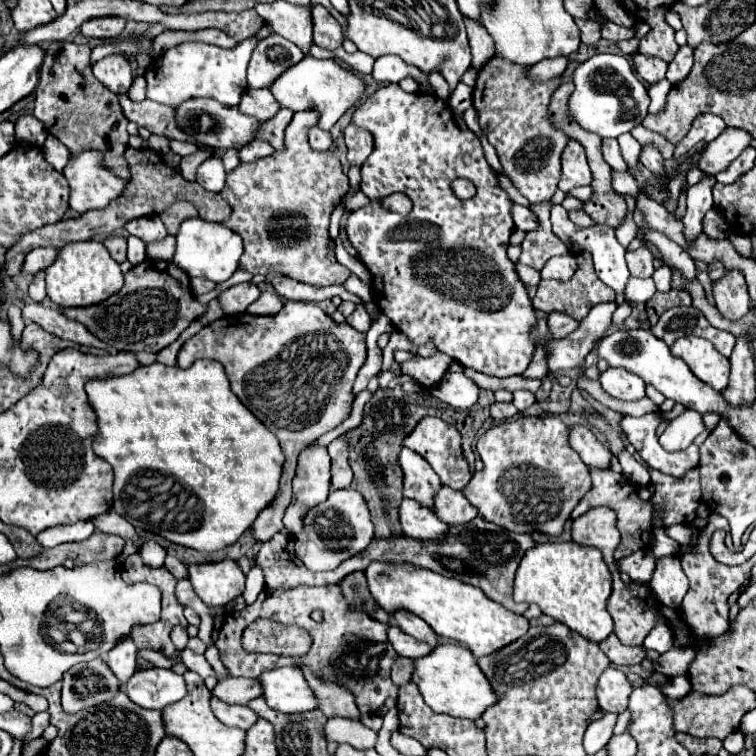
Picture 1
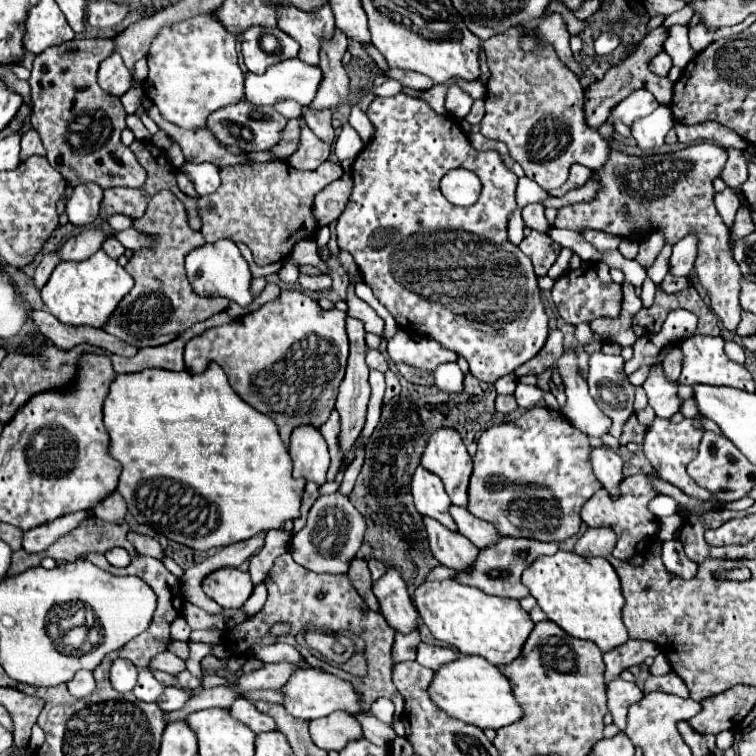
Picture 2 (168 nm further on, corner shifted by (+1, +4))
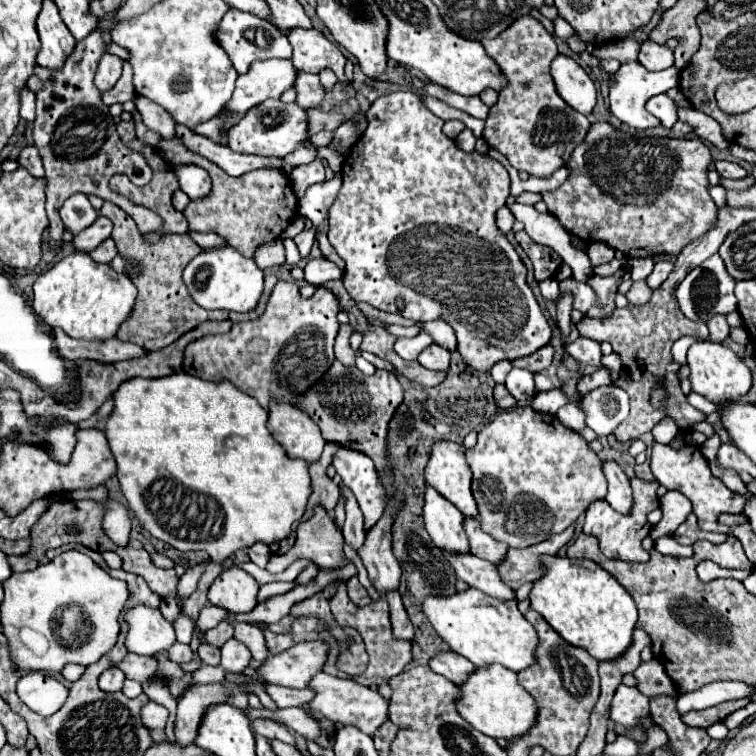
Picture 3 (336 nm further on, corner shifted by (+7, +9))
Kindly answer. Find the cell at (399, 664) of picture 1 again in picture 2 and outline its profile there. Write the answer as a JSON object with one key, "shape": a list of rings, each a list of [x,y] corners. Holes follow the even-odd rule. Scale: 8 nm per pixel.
{"shape":[[[414,629],[414,633],[408,633],[408,635],[396,633],[396,641],[394,641],[394,649],[392,649],[394,663],[416,659],[418,645],[420,645],[420,633],[418,633],[418,629]]]}

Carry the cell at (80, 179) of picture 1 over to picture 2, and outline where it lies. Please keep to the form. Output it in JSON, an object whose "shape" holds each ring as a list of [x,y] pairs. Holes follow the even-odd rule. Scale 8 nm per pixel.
{"shape":[[[94,183],[78,185],[74,195],[66,203],[66,215],[72,225],[90,225],[98,219],[98,209],[102,201],[102,189]]]}

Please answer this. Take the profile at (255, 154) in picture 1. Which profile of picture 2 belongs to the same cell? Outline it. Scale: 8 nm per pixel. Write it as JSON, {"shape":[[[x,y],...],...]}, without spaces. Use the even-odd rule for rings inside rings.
{"shape":[[[290,119],[282,133],[280,145],[276,145],[272,153],[278,157],[290,157],[298,149],[298,145],[300,145],[300,119]]]}

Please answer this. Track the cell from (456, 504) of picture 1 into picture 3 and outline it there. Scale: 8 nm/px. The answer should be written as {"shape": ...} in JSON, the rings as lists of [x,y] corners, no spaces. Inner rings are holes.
{"shape":[[[466,516],[464,518],[464,532],[468,536],[468,542],[470,542],[470,552],[496,564],[500,562],[500,558],[504,558],[506,554],[506,546],[504,542],[498,542],[496,538],[492,538],[488,532],[484,532],[480,528],[480,522],[478,518],[472,518],[472,516]]]}

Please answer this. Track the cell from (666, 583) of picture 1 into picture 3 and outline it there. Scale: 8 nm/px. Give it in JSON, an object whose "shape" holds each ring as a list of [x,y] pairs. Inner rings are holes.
{"shape":[[[664,536],[664,538],[656,540],[656,550],[660,554],[674,556],[674,558],[690,558],[692,556],[692,546],[682,546],[672,536]]]}

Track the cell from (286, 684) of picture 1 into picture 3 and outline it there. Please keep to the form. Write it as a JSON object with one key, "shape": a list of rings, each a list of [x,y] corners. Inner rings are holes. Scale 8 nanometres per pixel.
{"shape":[[[318,672],[308,682],[308,688],[314,690],[314,698],[308,704],[304,704],[304,708],[320,712],[324,718],[332,720],[338,726],[356,726],[364,734],[372,736],[378,730],[378,726],[388,720],[388,702],[376,690],[362,686],[352,678],[344,680],[344,678],[330,676],[326,672]]]}

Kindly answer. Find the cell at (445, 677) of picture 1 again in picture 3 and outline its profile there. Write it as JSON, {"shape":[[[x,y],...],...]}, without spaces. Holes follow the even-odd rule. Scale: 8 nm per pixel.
{"shape":[[[490,664],[482,668],[474,668],[472,674],[462,684],[456,684],[460,690],[458,696],[458,712],[464,716],[468,724],[472,724],[476,730],[484,732],[486,736],[492,738],[514,738],[520,732],[528,730],[532,726],[532,720],[536,718],[536,702],[534,698],[520,688],[516,680],[516,672],[500,666],[500,664]]]}

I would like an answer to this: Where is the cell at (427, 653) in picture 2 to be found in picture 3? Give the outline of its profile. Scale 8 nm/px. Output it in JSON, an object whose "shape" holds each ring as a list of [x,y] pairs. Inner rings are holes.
{"shape":[[[438,652],[428,660],[428,666],[430,670],[446,676],[454,684],[460,684],[474,670],[474,664],[456,652]]]}

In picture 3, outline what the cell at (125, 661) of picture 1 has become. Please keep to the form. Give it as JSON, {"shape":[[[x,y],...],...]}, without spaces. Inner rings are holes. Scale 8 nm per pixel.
{"shape":[[[112,666],[112,668],[108,668],[108,670],[100,676],[100,682],[98,682],[98,684],[100,684],[100,688],[102,688],[104,692],[118,692],[118,690],[122,690],[124,680],[126,680],[124,672],[118,670],[116,666]]]}

